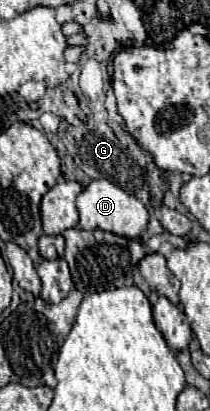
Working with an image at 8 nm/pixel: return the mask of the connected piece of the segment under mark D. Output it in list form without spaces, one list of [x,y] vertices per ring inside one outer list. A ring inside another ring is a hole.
[[[95,179],[91,181],[85,191],[77,197],[77,209],[79,209],[79,227],[81,229],[101,229],[109,231],[127,239],[139,239],[141,233],[147,229],[149,223],[149,213],[147,207],[133,195],[125,193],[117,185],[113,185],[107,179]]]

